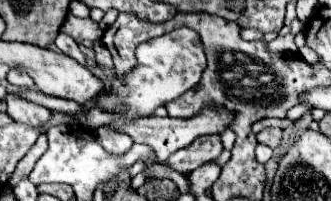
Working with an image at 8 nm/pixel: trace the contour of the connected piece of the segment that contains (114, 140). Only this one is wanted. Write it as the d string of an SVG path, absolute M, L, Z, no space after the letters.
M107 125L101 126L96 129L96 139L100 139L100 145L116 155L126 153L132 147L132 139L128 139L128 135L116 133L112 131Z

